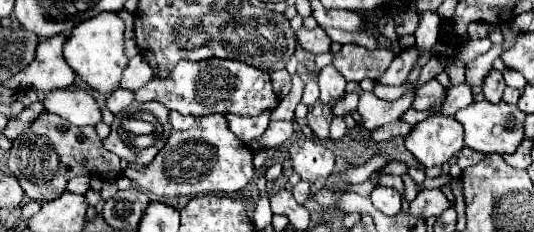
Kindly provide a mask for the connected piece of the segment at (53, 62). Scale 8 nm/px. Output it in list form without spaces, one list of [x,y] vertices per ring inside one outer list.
[[[56,34],[52,38],[40,40],[36,46],[36,56],[26,67],[26,86],[50,92],[58,88],[70,88],[76,74],[74,70],[64,62],[64,42],[66,34]]]

